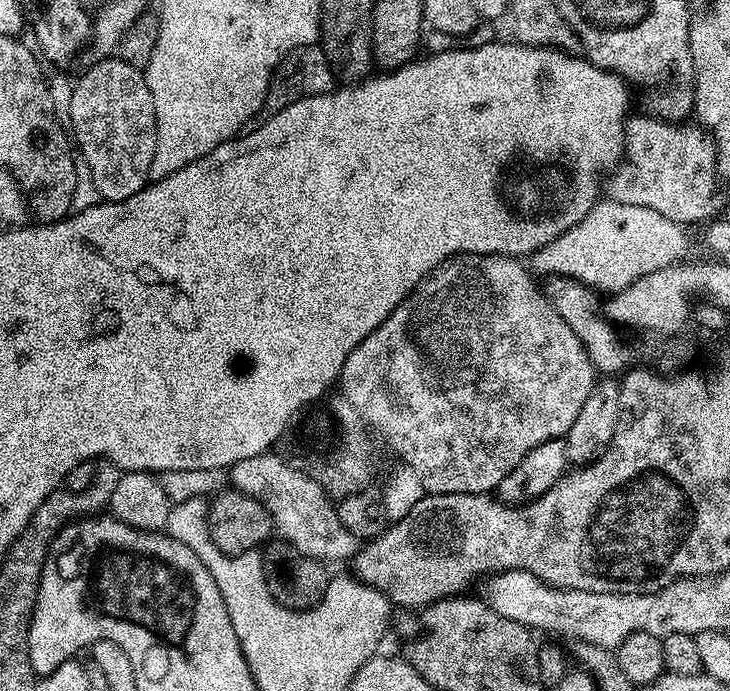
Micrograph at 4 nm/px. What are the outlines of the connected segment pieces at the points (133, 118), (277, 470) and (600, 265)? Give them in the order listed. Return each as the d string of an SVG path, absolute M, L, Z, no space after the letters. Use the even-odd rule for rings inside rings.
M100 58L92 63L96 64L90 65L77 78L76 85L72 88L72 97L68 100L67 123L70 125L70 136L82 160L84 155L84 160L88 163L92 184L100 195L97 197L101 201L125 200L138 194L149 183L150 162L154 162L156 145L154 98L143 71L130 66L130 62L119 58Z
M267 451L254 458L242 458L242 462L232 465L231 487L262 502L262 506L266 506L270 514L272 527L279 539L287 540L302 554L321 562L351 561L356 554L358 537L350 534L346 526L342 526L333 501L328 501L329 493L318 482L314 482L314 478L304 472L297 472L282 457L272 455L271 451Z
M601 199L570 230L566 230L557 240L550 241L546 247L531 257L530 264L537 273L552 272L553 277L578 280L593 289L605 288L605 293L620 292L626 286L638 282L646 274L654 274L654 270L662 270L666 266L683 261L688 252L688 236L681 225L670 218L662 218L658 210L646 210L646 206L626 206L622 202Z

